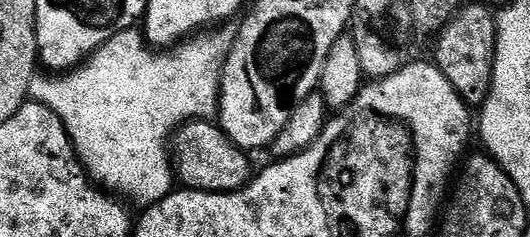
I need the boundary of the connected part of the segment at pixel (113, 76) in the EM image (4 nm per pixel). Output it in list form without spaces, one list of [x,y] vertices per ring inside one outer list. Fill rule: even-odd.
[[[131,27],[98,46],[76,70],[34,76],[29,87],[30,97],[36,103],[47,105],[63,122],[77,159],[94,184],[124,198],[130,205],[157,204],[175,188],[175,168],[169,165],[169,152],[165,149],[169,135],[172,132],[174,135],[188,120],[209,120],[217,115],[221,72],[234,38],[232,31],[221,31],[225,30],[205,30],[172,45],[168,50],[154,50],[144,35],[136,27]]]

